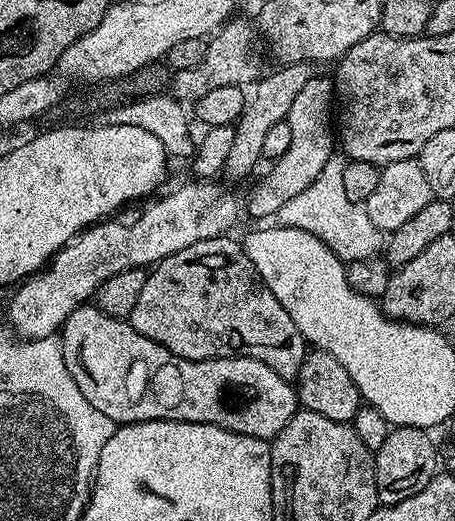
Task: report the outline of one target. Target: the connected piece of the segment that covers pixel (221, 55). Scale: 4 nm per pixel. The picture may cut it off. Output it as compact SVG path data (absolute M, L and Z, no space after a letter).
M238 17L224 23L214 35L210 36L205 57L196 67L175 71L172 74L169 84L170 94L184 105L194 105L201 97L205 97L205 93L221 89L221 85L243 87L254 84L264 74L265 66L263 67L263 55L259 52L260 36L252 24L251 27Z

